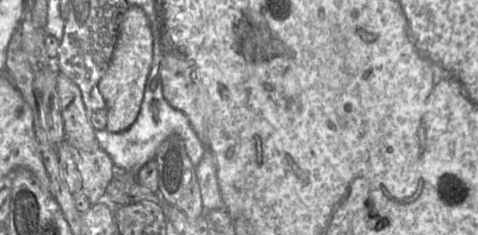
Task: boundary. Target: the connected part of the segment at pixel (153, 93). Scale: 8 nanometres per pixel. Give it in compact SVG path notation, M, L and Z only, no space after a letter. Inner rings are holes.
M153 71L148 77L139 115L129 129L120 133L107 129L95 132L98 146L110 156L117 168L127 172L136 172L145 163L154 160L160 145L171 135L178 135L183 139L187 154L197 166L205 153L205 147L186 115L172 107L164 98L159 71Z

